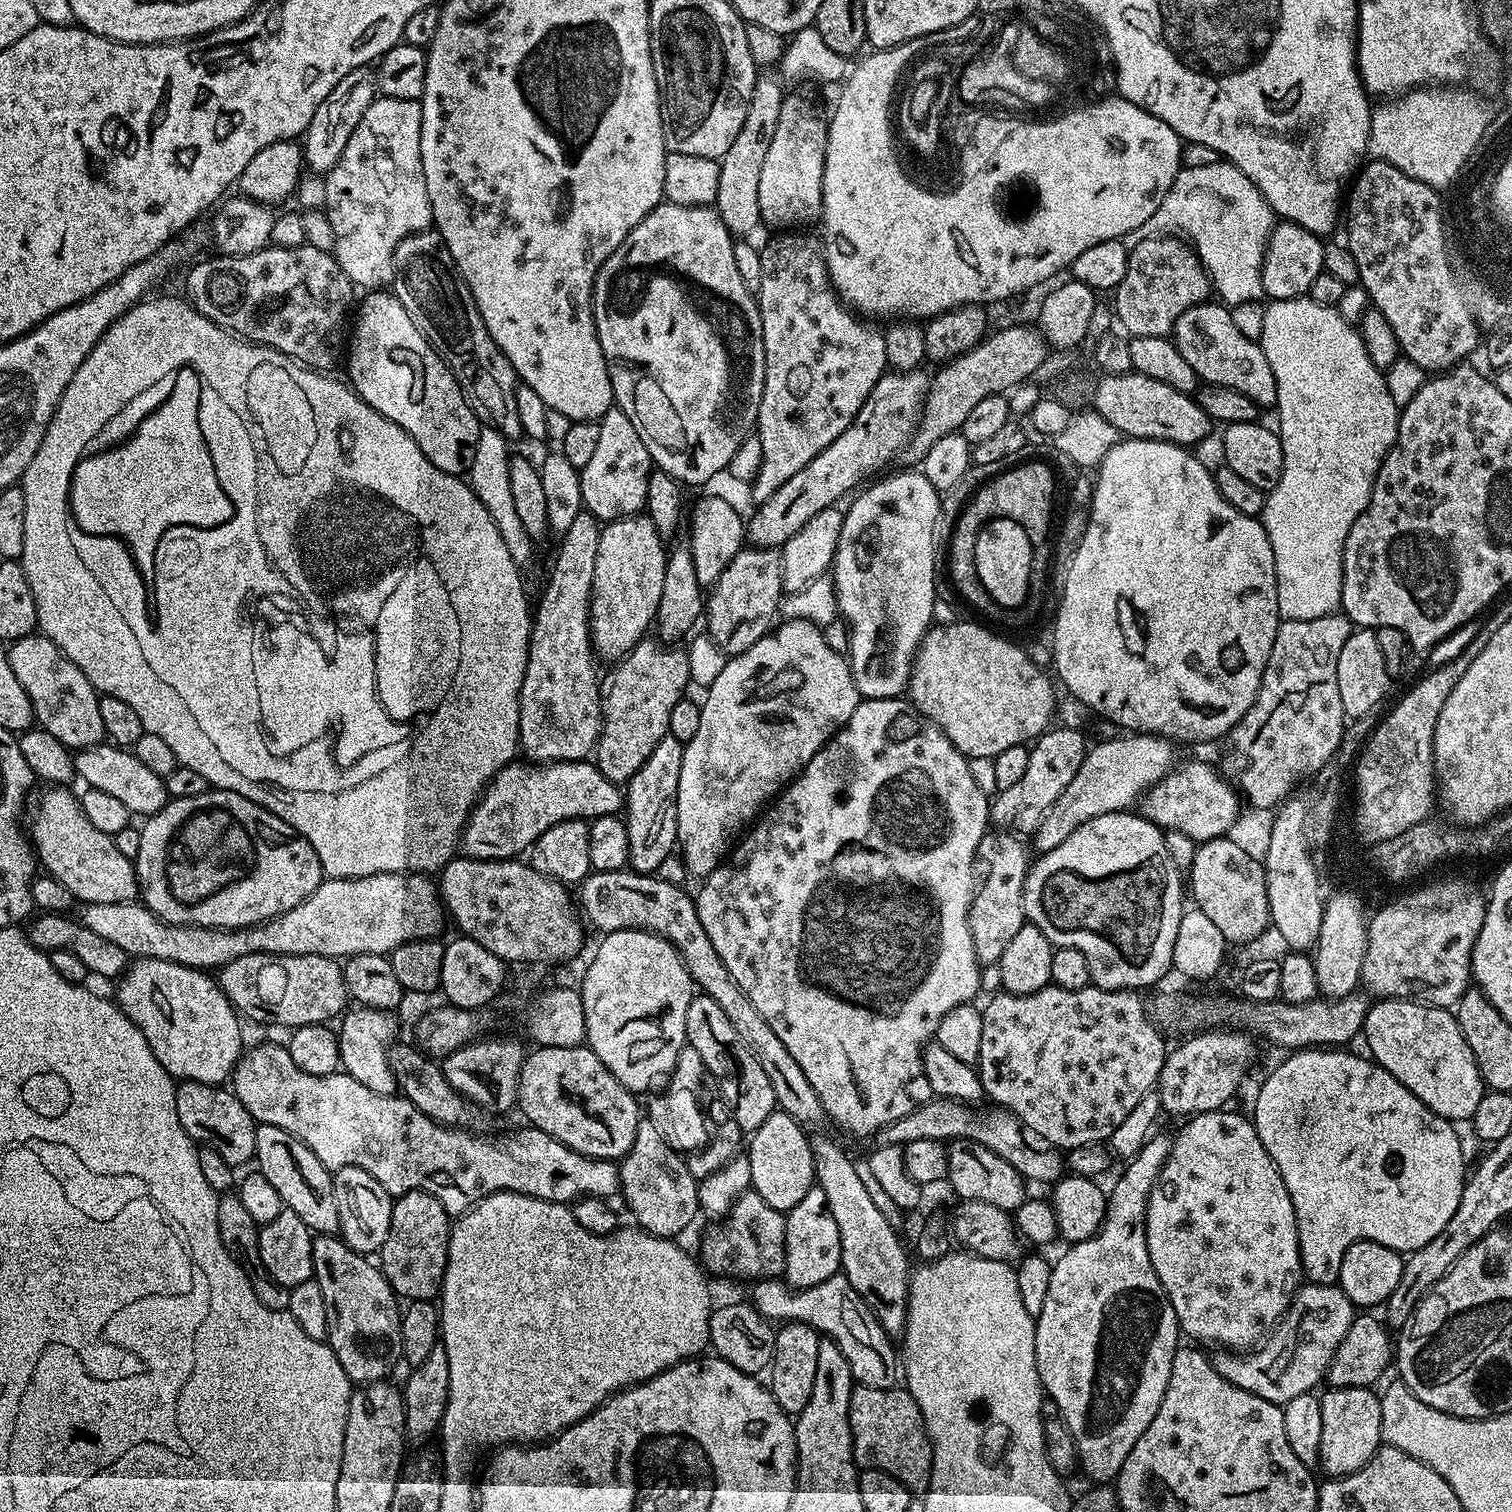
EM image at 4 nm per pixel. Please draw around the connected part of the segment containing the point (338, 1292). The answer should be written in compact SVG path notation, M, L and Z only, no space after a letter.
M316 1234L312 1238L312 1274L322 1286L322 1298L326 1301L326 1326L328 1338L326 1343L334 1350L342 1370L352 1379L353 1385L378 1384L389 1379L388 1376L402 1360L402 1334L400 1318L402 1304L390 1282L367 1255L349 1248L336 1234Z

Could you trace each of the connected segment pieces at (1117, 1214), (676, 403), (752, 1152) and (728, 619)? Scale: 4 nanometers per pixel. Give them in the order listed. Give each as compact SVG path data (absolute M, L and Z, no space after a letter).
M1153 1134L1147 1142L1138 1150L1138 1154L1123 1165L1124 1173L1116 1180L1112 1192L1107 1193L1108 1208L1104 1212L1104 1220L1100 1228L1090 1237L1077 1244L1065 1247L1065 1252L1060 1257L1055 1257L1052 1273L1050 1274L1050 1291L1046 1294L1046 1302L1042 1305L1039 1316L1035 1317L1036 1337L1034 1338L1034 1350L1038 1362L1038 1374L1045 1393L1058 1406L1060 1416L1066 1422L1070 1434L1074 1438L1076 1453L1080 1459L1078 1465L1081 1473L1092 1479L1092 1482L1112 1482L1122 1470L1122 1462L1126 1462L1126 1454L1134 1450L1134 1442L1146 1434L1146 1426L1154 1422L1154 1414L1158 1414L1158 1406L1162 1406L1162 1398L1166 1394L1166 1382L1170 1382L1170 1366L1174 1362L1174 1354L1182 1340L1180 1323L1174 1314L1174 1306L1170 1306L1170 1298L1164 1293L1162 1282L1154 1274L1154 1266L1150 1262L1150 1250L1146 1246L1146 1210L1150 1190L1156 1185L1158 1174L1168 1157L1168 1151L1172 1149L1172 1140L1169 1137Z
M661 202L657 208L650 210L650 214L646 214L646 218L642 218L642 222L638 222L638 226L634 226L626 238L622 238L622 246L618 246L618 250L614 250L614 254L602 262L592 287L592 313L598 342L602 346L610 374L615 407L621 408L626 418L634 422L634 430L638 430L638 438L642 438L653 465L684 486L704 484L714 479L719 472L723 473L730 458L734 458L738 446L742 446L747 436L753 435L756 427L764 385L764 339L760 305L738 274L737 263L734 262L734 237L716 213L715 207L678 206Z
M779 1110L770 1114L756 1132L751 1133L746 1144L746 1155L750 1162L751 1191L758 1193L774 1210L785 1214L814 1186L816 1171L812 1157L812 1142L809 1133L790 1114Z
M745 546L730 562L730 566L722 570L718 582L707 593L706 632L729 657L745 652L772 631L781 615L784 595L779 551L775 548Z

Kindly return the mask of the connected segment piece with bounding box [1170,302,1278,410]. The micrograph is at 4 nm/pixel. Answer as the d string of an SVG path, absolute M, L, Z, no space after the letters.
M1205 302L1194 305L1178 318L1170 333L1178 354L1186 358L1194 374L1205 385L1230 386L1238 394L1246 394L1261 409L1268 410L1275 405L1278 386L1274 382L1274 370L1266 362L1266 354L1259 343L1246 334L1241 334L1234 326L1231 311L1223 303Z

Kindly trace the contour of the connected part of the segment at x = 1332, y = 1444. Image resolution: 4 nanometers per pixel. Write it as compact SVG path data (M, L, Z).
M1332 1388L1318 1400L1318 1464L1332 1478L1349 1476L1359 1468L1365 1468L1370 1458L1382 1447L1382 1406L1380 1397L1372 1388Z

